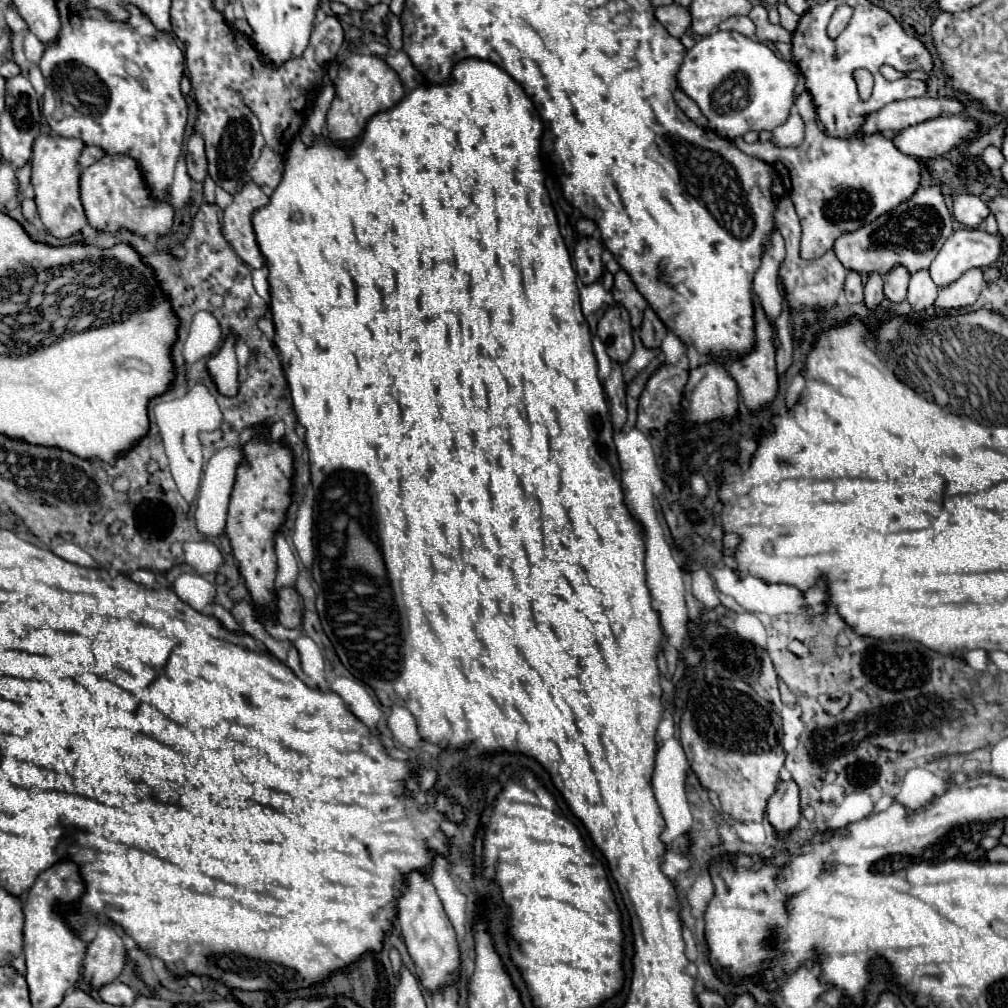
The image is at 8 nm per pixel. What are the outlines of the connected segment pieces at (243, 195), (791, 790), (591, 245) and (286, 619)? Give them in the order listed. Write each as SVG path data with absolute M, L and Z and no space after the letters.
M249 182L243 186L241 192L233 196L233 204L227 206L223 212L223 234L233 246L233 250L237 252L237 256L241 256L241 260L251 268L265 266L265 258L259 250L257 238L253 232L251 216L255 210L267 204L269 204L269 196L263 194L257 184Z
M779 782L777 792L767 804L767 818L779 840L785 840L801 820L799 788L795 782Z
M583 238L577 242L573 250L573 264L583 284L593 284L601 278L603 274L601 252L603 252L603 244L597 238Z
M281 588L277 592L277 620L281 626L285 628L299 628L301 620L303 620L303 604L301 604L301 596L295 588Z

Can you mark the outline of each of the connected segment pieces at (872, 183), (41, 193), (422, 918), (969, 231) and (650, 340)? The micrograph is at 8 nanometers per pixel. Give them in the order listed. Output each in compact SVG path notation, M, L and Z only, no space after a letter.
M807 92L795 100L795 106L805 122L805 140L801 146L781 148L773 140L747 144L743 138L735 138L733 142L745 154L757 156L777 170L801 220L801 258L813 260L833 250L839 236L871 224L881 214L909 200L919 186L921 166L917 158L899 152L883 134L835 138L821 132L815 120L813 100Z
M41 134L33 144L33 174L31 184L35 190L35 202L39 218L49 234L55 238L69 238L87 224L81 200L79 200L79 168L77 158L85 144L77 138L61 138L57 134Z
M413 870L403 876L405 886L401 890L401 896L397 900L397 926L401 928L401 934L405 938L409 956L415 962L415 972L421 980L421 984L435 992L445 982L449 982L453 972L459 970L459 946L455 938L453 924L449 922L443 904L435 892L435 886L431 882L431 876L427 870Z
M961 228L945 242L945 246L939 250L937 258L933 260L933 264L929 268L931 280L937 284L937 288L947 288L949 284L957 282L957 278L961 278L961 274L965 274L967 270L971 270L971 268L985 270L991 264L995 264L999 258L999 252L1001 252L1001 238L991 236L991 234L977 230L977 228L975 230L973 228Z
M651 308L645 310L645 318L643 318L643 324L641 324L641 342L645 348L659 348L663 338L667 336L667 330L665 326L661 324L661 320L653 314Z

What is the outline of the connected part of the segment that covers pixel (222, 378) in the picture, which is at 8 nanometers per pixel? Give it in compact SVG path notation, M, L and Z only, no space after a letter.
M227 334L223 346L207 360L209 376L213 378L217 390L223 396L237 396L239 392L239 362L235 354L237 338L235 334Z

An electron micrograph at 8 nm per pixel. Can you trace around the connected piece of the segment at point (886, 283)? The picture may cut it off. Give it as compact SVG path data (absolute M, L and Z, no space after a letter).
M899 266L897 270L883 276L883 294L891 304L899 304L905 300L909 278L911 278L911 274L903 266Z

